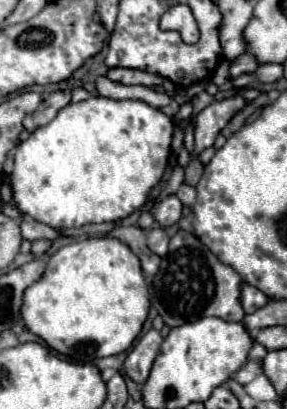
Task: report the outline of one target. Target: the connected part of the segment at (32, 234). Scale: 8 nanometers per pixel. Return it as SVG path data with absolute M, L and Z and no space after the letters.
M24 219L20 223L20 231L22 231L22 237L28 239L28 241L36 241L36 239L58 239L58 231L44 225L44 223L38 223L34 219Z

